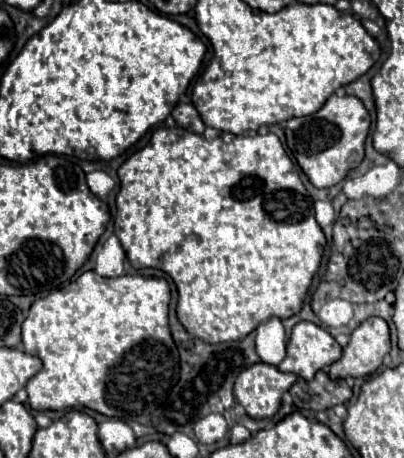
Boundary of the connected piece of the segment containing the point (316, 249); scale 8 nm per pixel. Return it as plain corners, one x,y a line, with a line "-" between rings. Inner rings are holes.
179,126
159,128
153,132
149,144
143,150
135,152
119,168
119,182
121,182
121,190
117,194
117,216
114,218
115,236
119,238
125,254
129,258
129,264
133,268
136,270
146,267
159,268
173,278
177,292
179,292
177,318
191,336
201,338
209,344
241,340
249,332
253,332
261,322
267,322
271,316
285,320
301,310
303,298
307,296
311,280
321,264
321,256
323,256
323,248
325,248
325,234
313,216
313,198
305,190
291,158
285,154
283,144
275,134
265,134
265,136
259,136
259,134
257,136
240,135
233,138
229,144
225,144
225,142
221,142
221,138
207,140
201,134
181,130

